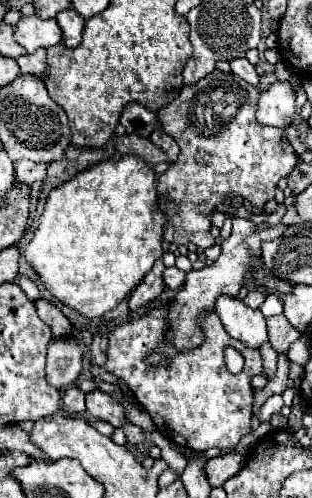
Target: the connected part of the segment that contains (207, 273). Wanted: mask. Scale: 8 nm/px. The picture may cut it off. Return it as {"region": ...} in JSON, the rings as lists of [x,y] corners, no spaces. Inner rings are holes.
{"region":[[[234,217],[232,219],[232,233],[228,239],[222,241],[222,253],[220,257],[210,265],[200,271],[190,271],[186,275],[184,287],[178,291],[174,301],[170,303],[170,315],[168,315],[168,341],[174,343],[176,349],[192,349],[204,343],[204,335],[198,325],[198,313],[204,309],[214,309],[214,301],[218,295],[230,295],[238,297],[240,287],[244,285],[244,277],[254,269],[254,265],[262,257],[262,243],[264,241],[274,241],[284,235],[288,225],[278,223],[278,225],[268,225],[268,223],[254,223],[250,219]]]}

